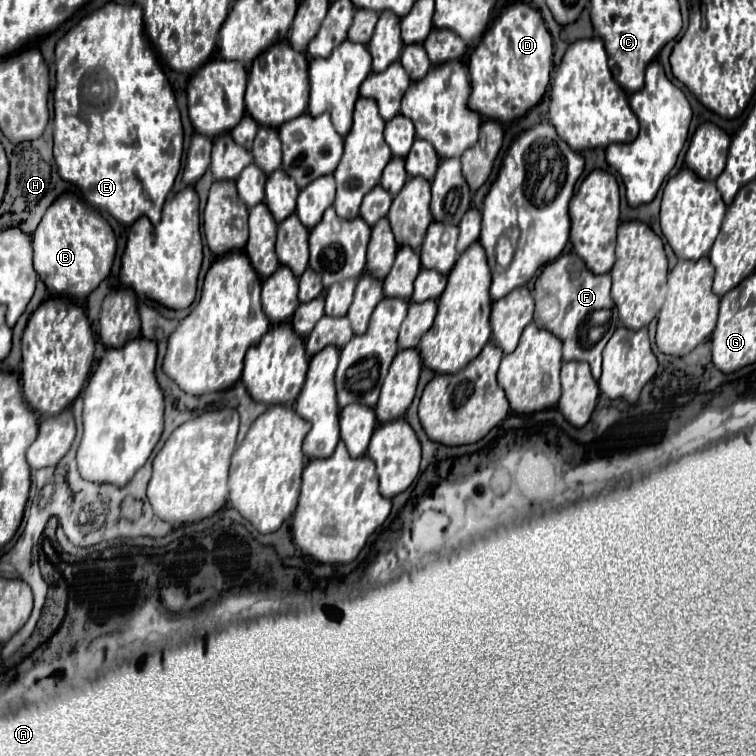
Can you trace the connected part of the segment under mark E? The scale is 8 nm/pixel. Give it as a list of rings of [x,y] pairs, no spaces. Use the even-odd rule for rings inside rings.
[[[108,2],[108,4],[104,4],[100,10],[96,10],[94,14],[90,14],[90,16],[86,16],[80,24],[76,24],[64,38],[60,38],[58,40],[58,44],[56,44],[56,86],[54,86],[54,158],[56,158],[56,166],[58,166],[58,174],[60,174],[60,178],[64,178],[64,180],[68,180],[68,182],[72,182],[72,184],[76,184],[76,186],[80,186],[80,190],[82,190],[82,194],[84,194],[84,198],[86,198],[86,202],[90,204],[90,206],[94,206],[94,208],[104,208],[110,216],[114,216],[120,224],[126,224],[126,226],[130,226],[136,218],[140,218],[140,216],[148,216],[150,218],[150,222],[156,226],[156,222],[160,222],[160,214],[162,214],[162,206],[164,206],[164,202],[166,202],[166,196],[168,196],[168,192],[172,190],[172,186],[174,186],[174,180],[176,180],[176,176],[178,176],[178,170],[180,170],[180,164],[182,164],[182,142],[184,142],[184,134],[182,134],[182,122],[180,122],[180,112],[178,112],[178,108],[174,110],[174,106],[176,106],[176,100],[174,100],[174,94],[172,94],[172,88],[170,88],[170,84],[168,84],[168,80],[166,80],[166,76],[164,76],[164,72],[162,72],[162,68],[158,66],[158,60],[156,60],[156,54],[154,54],[154,50],[152,50],[152,46],[148,44],[148,40],[146,40],[146,36],[144,36],[144,22],[142,22],[142,10],[140,10],[140,6],[122,6],[122,4],[116,4],[116,2]],[[94,68],[104,68],[106,72],[110,72],[112,74],[112,78],[114,78],[114,84],[116,84],[116,94],[114,94],[114,98],[110,100],[110,104],[108,104],[108,108],[104,110],[104,112],[88,112],[86,116],[82,116],[82,102],[80,102],[80,82],[82,82],[82,76],[86,74],[86,70],[94,70]],[[140,128],[148,128],[148,146],[144,146],[144,140],[138,136],[140,132],[144,132],[144,130],[140,130]]]

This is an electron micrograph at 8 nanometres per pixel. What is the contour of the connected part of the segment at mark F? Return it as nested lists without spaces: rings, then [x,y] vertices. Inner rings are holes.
[[[574,252],[558,256],[556,260],[542,266],[542,272],[538,274],[534,284],[534,300],[534,322],[536,326],[552,332],[556,338],[562,340],[562,360],[588,362],[592,368],[592,376],[598,380],[602,366],[602,350],[618,328],[618,314],[610,298],[610,274],[592,274],[586,268],[584,260]],[[552,302],[560,302],[556,314],[552,312]]]

